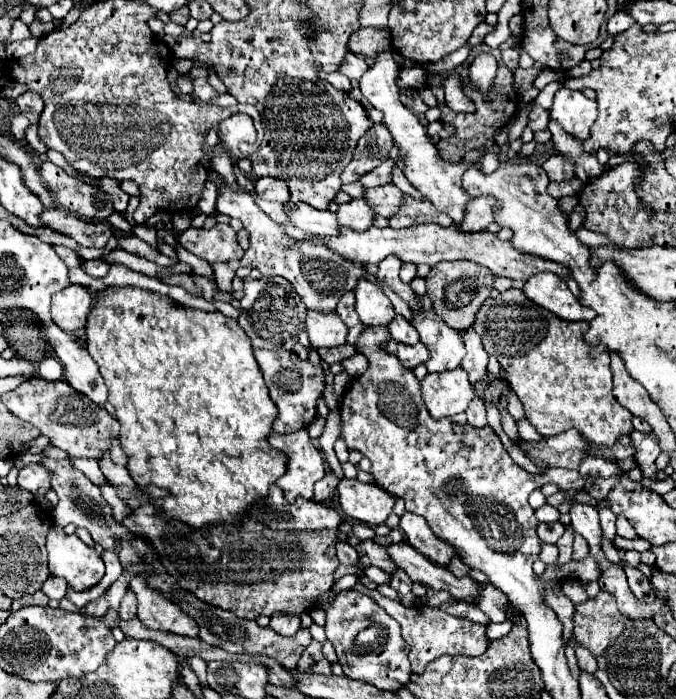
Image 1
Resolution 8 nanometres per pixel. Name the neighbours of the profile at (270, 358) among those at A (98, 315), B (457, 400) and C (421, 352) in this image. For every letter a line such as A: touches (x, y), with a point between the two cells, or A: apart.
A: touches (267, 389)
B: apart
C: apart

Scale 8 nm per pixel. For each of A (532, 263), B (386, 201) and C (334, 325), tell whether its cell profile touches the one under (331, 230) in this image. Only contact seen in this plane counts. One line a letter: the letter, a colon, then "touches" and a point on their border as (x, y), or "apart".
A: touches (332, 237)
B: apart
C: apart

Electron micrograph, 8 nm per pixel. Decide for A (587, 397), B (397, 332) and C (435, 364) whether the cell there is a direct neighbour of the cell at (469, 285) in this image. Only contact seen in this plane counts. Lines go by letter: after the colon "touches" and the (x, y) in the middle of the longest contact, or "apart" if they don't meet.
A: touches (478, 310)
B: apart
C: touches (439, 316)

